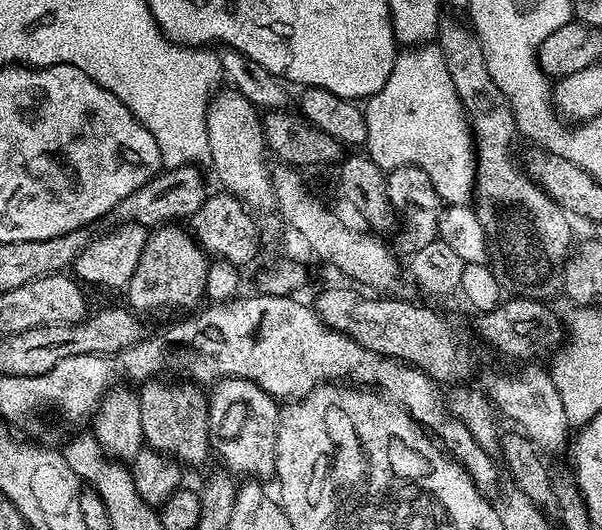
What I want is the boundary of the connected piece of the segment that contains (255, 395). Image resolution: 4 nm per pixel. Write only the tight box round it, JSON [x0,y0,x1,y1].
[208,382,279,478]

